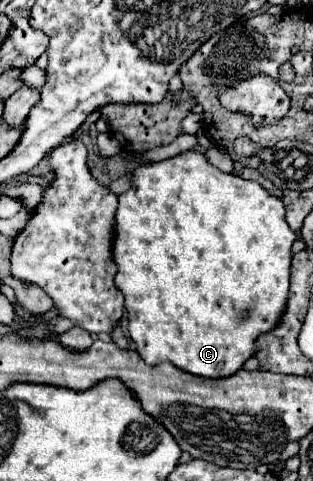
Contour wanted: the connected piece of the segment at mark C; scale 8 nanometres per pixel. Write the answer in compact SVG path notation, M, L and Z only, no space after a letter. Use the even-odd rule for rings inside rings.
M188 151L180 153L172 159L142 165L132 173L132 187L118 197L118 211L116 211L116 241L114 241L114 261L118 267L114 283L124 293L126 313L128 313L128 331L132 341L136 343L136 351L142 355L146 363L162 363L170 361L178 369L198 375L198 377L230 377L242 369L242 365L256 355L256 339L262 333L272 331L286 311L288 303L288 287L290 287L290 261L292 261L292 243L296 241L296 233L288 227L284 219L284 203L276 197L270 197L266 189L262 189L256 181L244 181L234 177L232 173L222 173L214 165L208 163L204 153Z

